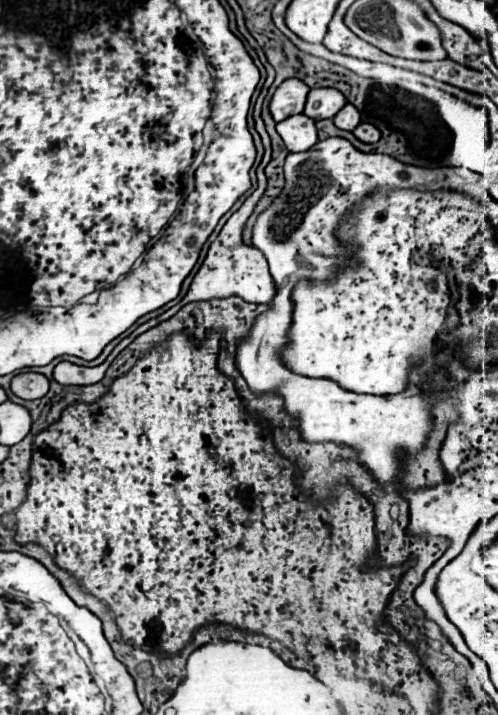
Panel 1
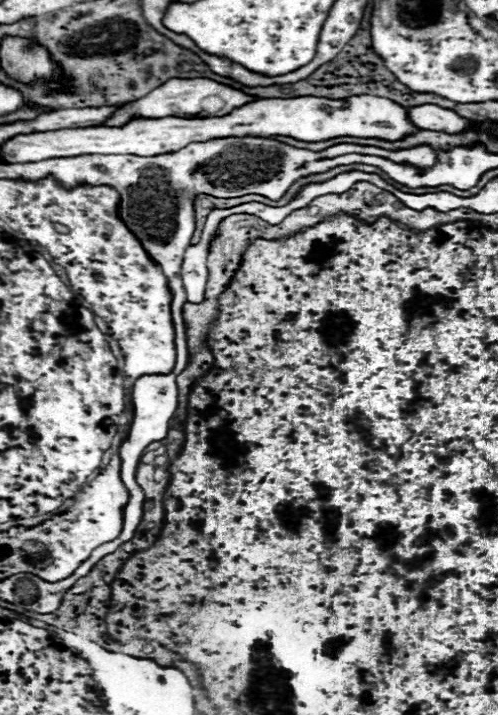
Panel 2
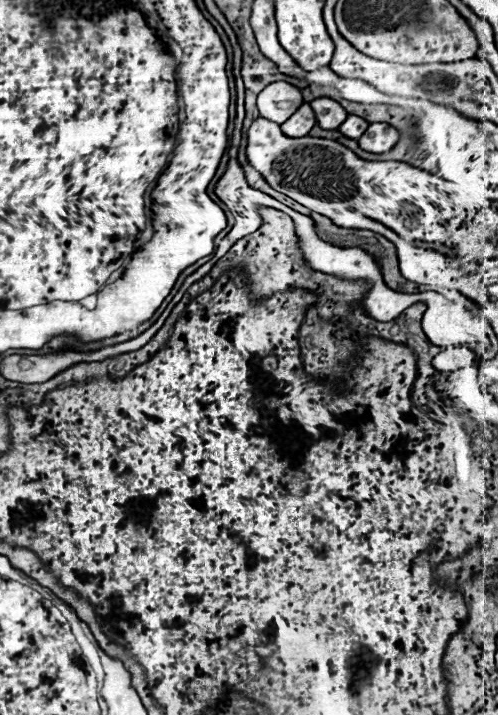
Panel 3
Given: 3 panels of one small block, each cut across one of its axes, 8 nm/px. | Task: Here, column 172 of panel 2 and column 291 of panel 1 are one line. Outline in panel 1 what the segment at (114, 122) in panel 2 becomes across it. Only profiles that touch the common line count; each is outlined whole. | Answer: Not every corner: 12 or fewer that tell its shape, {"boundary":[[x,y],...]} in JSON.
{"boundary":[[284,80],[270,100],[272,118],[302,114],[308,92],[300,80]]}

